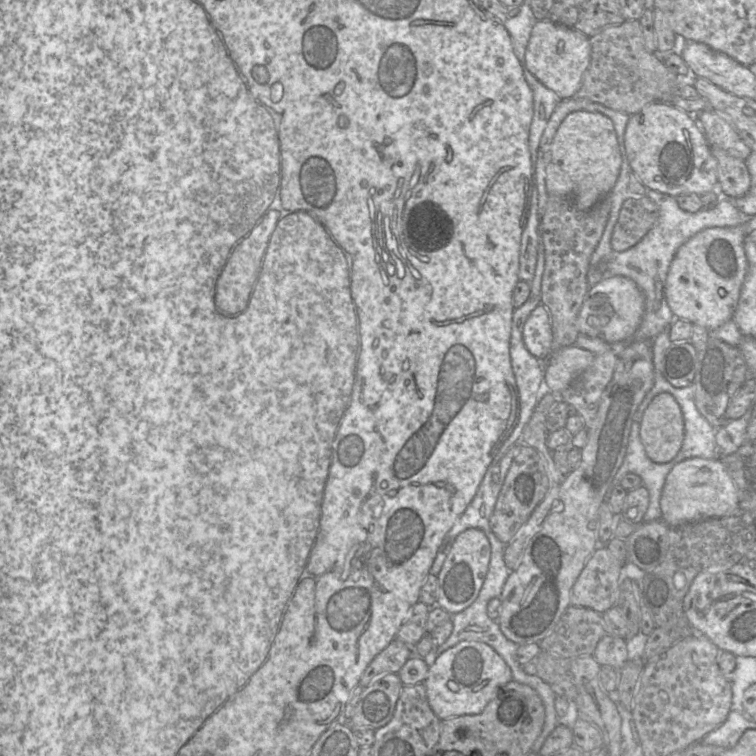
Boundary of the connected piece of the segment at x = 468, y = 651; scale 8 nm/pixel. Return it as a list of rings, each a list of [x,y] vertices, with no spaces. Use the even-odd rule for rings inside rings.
[[[462,641],[430,661],[423,685],[432,711],[444,720],[480,714],[498,689],[511,680],[510,667],[492,647],[483,642]]]

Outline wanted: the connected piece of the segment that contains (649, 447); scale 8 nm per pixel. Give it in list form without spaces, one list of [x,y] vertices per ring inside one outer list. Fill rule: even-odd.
[[[669,393],[656,395],[640,422],[640,438],[647,456],[655,463],[672,461],[684,440],[684,419],[681,408]]]

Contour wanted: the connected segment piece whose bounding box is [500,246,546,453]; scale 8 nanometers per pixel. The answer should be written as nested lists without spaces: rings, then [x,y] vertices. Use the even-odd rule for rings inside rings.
[[[541,246],[538,251],[534,278],[530,282],[531,290],[529,298],[523,305],[514,310],[512,316],[509,355],[511,368],[518,391],[519,410],[514,428],[512,429],[511,433],[500,447],[501,453],[505,453],[509,448],[511,448],[513,445],[517,443],[521,436],[524,426],[527,424],[533,413],[533,410],[537,404],[541,392],[544,390],[544,365],[545,365],[544,362],[546,361],[541,361],[538,358],[534,357],[532,354],[530,354],[529,351],[526,349],[522,339],[523,326],[528,316],[539,304],[541,304],[541,281],[544,271],[544,264],[545,264],[544,250]]]

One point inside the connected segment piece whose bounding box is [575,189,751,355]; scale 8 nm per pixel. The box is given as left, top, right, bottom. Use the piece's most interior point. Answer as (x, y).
(647, 263)

